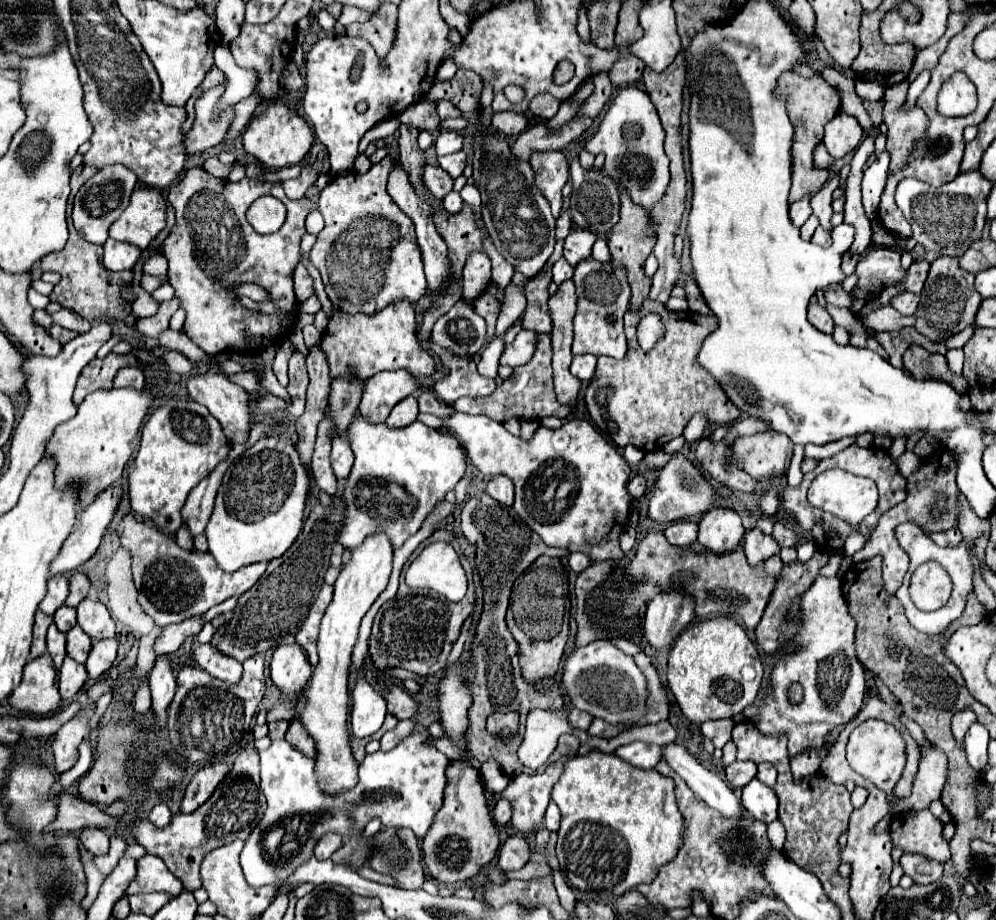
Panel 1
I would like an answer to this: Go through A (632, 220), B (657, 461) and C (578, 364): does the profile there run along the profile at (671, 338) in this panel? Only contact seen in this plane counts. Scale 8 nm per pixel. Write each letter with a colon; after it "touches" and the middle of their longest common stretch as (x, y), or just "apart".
A: touches (639, 304)
B: touches (653, 451)
C: touches (594, 369)

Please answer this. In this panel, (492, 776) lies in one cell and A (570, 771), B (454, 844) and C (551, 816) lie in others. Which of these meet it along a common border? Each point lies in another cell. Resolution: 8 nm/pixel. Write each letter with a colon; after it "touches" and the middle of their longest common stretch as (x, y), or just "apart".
A: apart
B: touches (481, 779)
C: apart

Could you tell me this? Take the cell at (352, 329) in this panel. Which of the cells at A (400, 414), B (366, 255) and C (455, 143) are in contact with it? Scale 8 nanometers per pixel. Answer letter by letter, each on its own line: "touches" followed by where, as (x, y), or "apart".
A: apart
B: touches (376, 311)
C: apart

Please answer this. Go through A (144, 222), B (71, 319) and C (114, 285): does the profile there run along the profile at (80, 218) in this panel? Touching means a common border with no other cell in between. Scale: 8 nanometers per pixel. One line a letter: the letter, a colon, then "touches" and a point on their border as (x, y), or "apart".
A: touches (122, 211)
B: apart
C: touches (85, 239)

